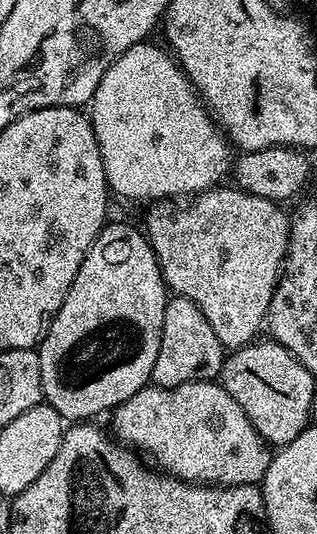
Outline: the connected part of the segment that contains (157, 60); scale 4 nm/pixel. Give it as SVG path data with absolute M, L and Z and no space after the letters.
M152 42L135 44L130 50L126 50L126 54L119 56L115 62L108 67L106 74L102 74L102 82L98 82L98 90L93 94L90 101L90 119L92 121L92 129L98 138L98 146L102 154L102 166L104 173L108 179L108 187L113 193L116 192L124 200L144 200L143 202L159 202L169 198L188 198L193 194L207 192L210 188L215 188L221 183L220 180L224 175L230 172L230 156L228 160L229 141L223 132L220 131L217 123L212 118L212 113L208 111L205 103L200 98L200 93L192 87L192 83L188 81L188 77L184 75L179 64L163 47L155 48Z

